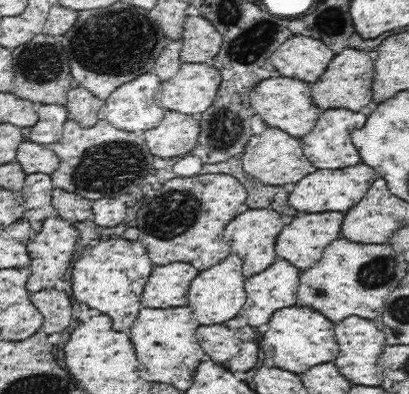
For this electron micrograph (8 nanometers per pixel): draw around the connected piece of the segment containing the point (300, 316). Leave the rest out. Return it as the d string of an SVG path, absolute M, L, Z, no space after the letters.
M297 305L279 309L271 316L267 326L269 330L263 334L260 346L268 368L283 368L300 376L301 372L310 370L311 366L333 362L339 356L340 346L334 322L315 309Z

